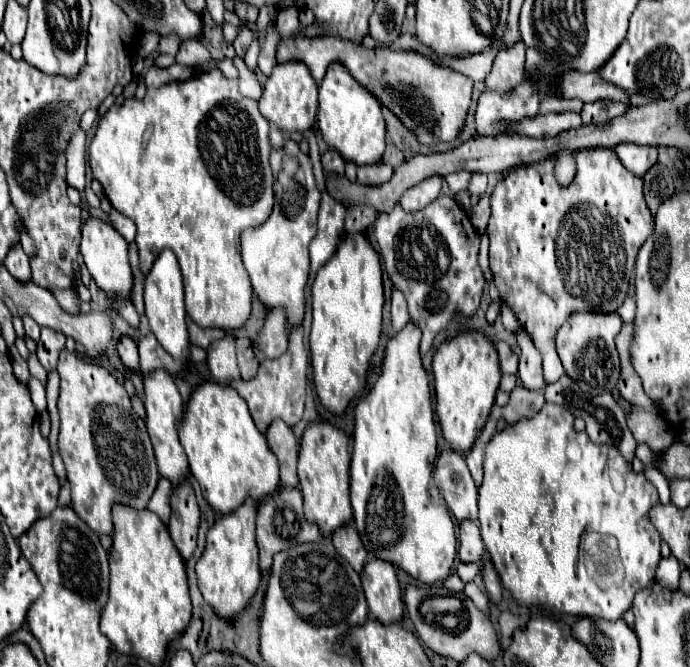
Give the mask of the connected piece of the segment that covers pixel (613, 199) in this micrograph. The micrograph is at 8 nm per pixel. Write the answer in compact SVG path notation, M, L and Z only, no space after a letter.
M580 149L576 157L576 177L570 187L560 187L554 179L554 159L522 165L504 175L490 195L490 269L502 301L516 313L518 321L542 353L544 381L554 383L564 375L560 357L554 349L556 329L572 311L610 313L620 307L628 293L638 249L654 231L654 217L644 201L642 179L632 175L618 159L614 149Z

